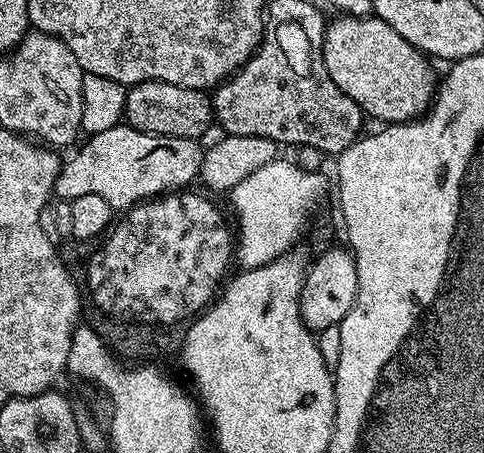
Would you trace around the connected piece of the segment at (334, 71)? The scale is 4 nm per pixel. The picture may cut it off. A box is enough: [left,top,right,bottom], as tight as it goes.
[323,17,437,125]

